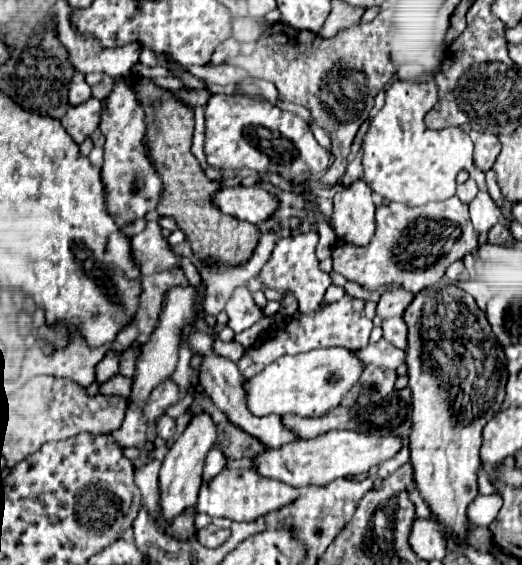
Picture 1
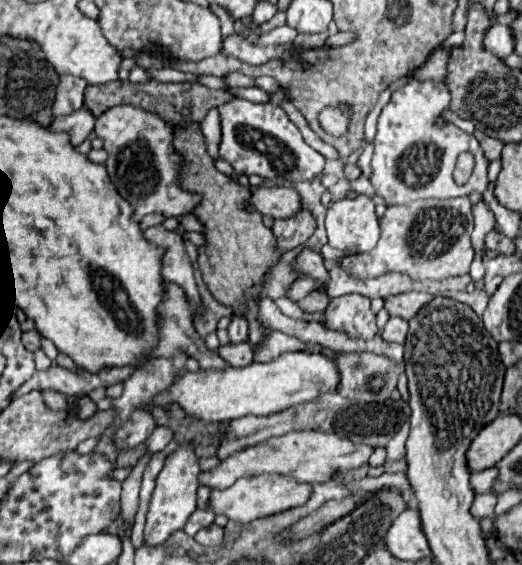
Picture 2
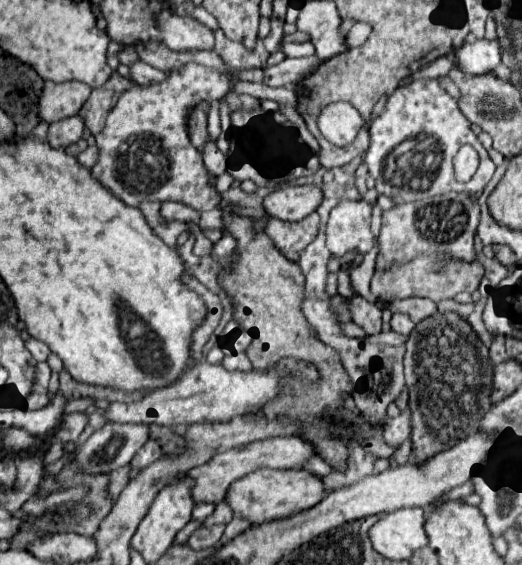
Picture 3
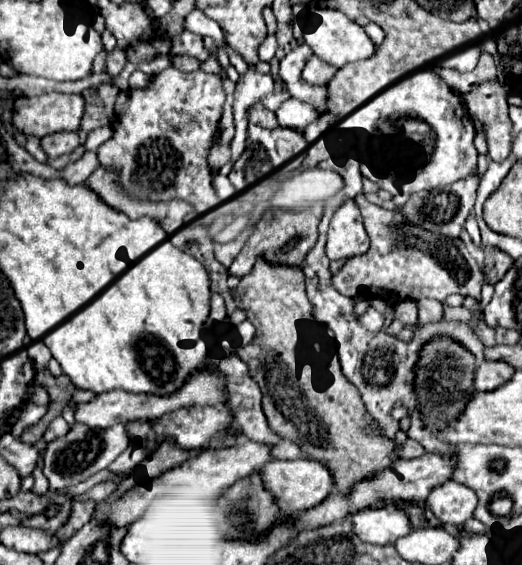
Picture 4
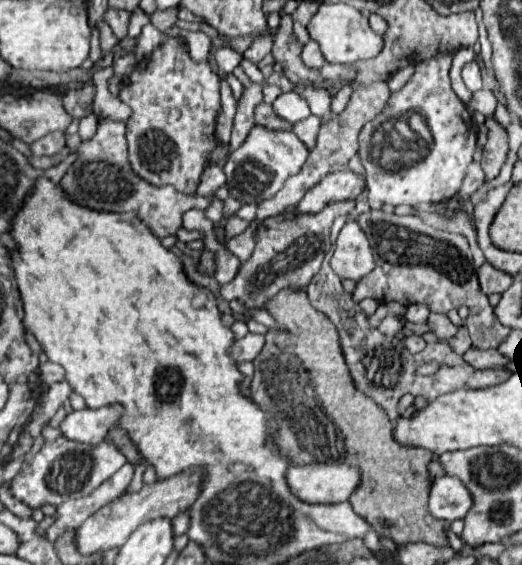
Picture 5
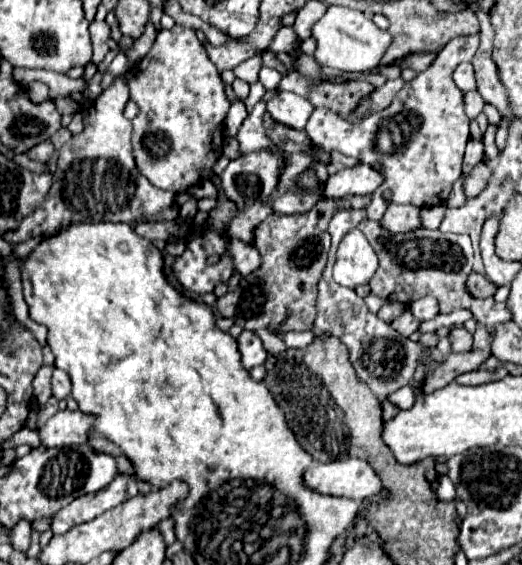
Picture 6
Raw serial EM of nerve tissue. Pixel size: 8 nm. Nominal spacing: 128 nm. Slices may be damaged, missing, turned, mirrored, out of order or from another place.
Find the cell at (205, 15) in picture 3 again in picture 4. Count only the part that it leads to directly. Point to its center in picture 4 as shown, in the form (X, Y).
(241, 65)

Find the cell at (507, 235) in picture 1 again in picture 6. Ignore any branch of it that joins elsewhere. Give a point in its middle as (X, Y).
(477, 287)

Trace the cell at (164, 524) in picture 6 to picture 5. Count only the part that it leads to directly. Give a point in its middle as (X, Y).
(180, 525)

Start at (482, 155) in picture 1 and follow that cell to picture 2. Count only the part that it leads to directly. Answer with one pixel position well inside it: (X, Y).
(492, 148)

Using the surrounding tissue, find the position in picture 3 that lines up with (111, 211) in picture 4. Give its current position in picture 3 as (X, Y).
(106, 202)

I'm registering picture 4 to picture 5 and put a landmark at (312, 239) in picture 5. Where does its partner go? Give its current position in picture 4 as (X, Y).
(307, 231)

